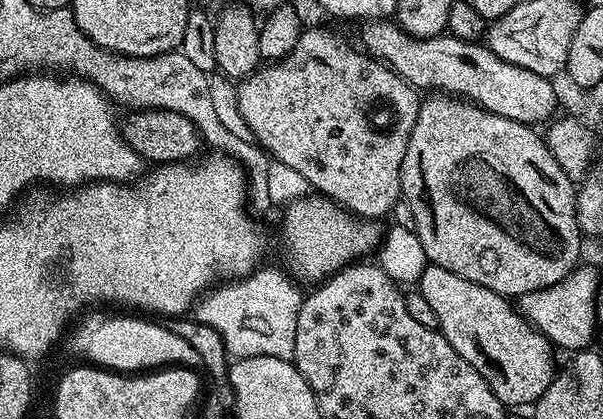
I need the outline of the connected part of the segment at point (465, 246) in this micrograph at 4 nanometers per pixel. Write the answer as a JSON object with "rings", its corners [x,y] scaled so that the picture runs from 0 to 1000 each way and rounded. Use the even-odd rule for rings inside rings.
{"rings":[[[713,227],[698,243],[690,274],[690,294],[683,303],[683,322],[677,322],[677,356],[670,360],[670,389],[663,399],[663,437],[667,439],[665,477],[682,496],[688,523],[690,554],[703,589],[703,609],[715,632],[736,637],[736,647],[750,647],[750,656],[763,656],[796,685],[809,685],[841,714],[857,714],[876,695],[896,695],[902,685],[915,685],[915,675],[929,675],[960,630],[959,601],[965,594],[968,566],[960,554],[955,508],[954,434],[915,379],[904,334],[892,327],[884,305],[869,294],[856,294],[849,284],[836,284],[829,274],[798,260],[794,251],[781,251],[758,232],[745,227]]]}

